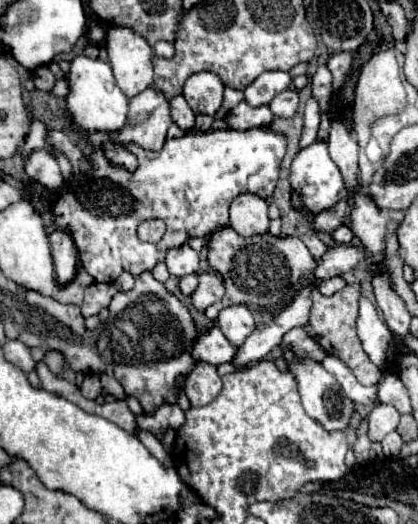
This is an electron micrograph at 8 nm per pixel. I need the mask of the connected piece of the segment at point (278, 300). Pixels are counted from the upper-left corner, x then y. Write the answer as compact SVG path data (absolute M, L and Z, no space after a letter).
M219 228L211 234L207 248L209 264L223 276L225 282L225 296L205 310L209 320L217 320L217 314L231 304L245 304L251 310L279 314L279 310L285 308L313 278L315 260L299 238L275 238L271 234L243 238L231 228Z

